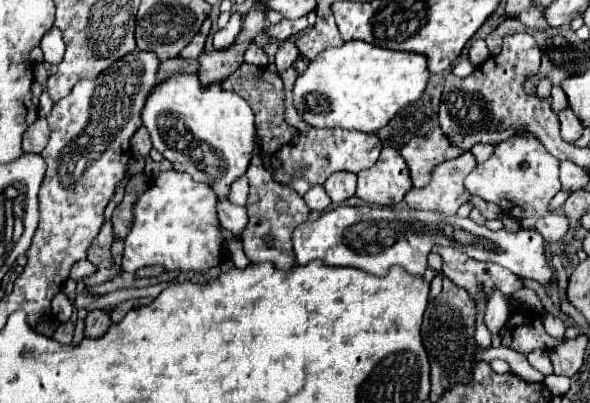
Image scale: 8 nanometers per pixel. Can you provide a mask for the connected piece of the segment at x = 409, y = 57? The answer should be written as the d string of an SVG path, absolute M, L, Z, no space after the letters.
M349 41L315 57L293 87L299 115L313 127L343 127L375 133L385 127L405 105L417 101L429 81L423 55L409 51L387 51L371 43Z

